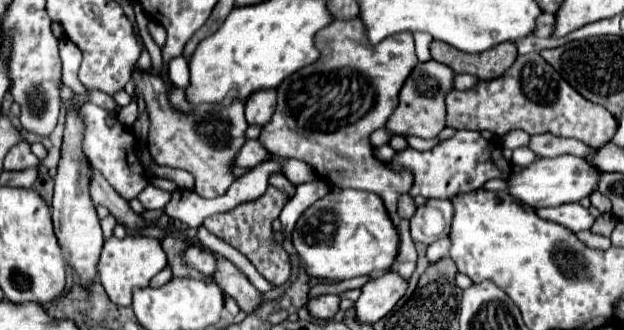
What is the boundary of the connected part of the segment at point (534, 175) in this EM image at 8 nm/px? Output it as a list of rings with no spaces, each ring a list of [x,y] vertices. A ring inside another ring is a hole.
[[[561,154],[555,158],[541,158],[529,164],[521,174],[511,174],[509,180],[509,194],[519,198],[521,202],[541,208],[541,206],[561,206],[567,202],[579,202],[581,198],[591,196],[599,186],[601,172],[583,156]]]

